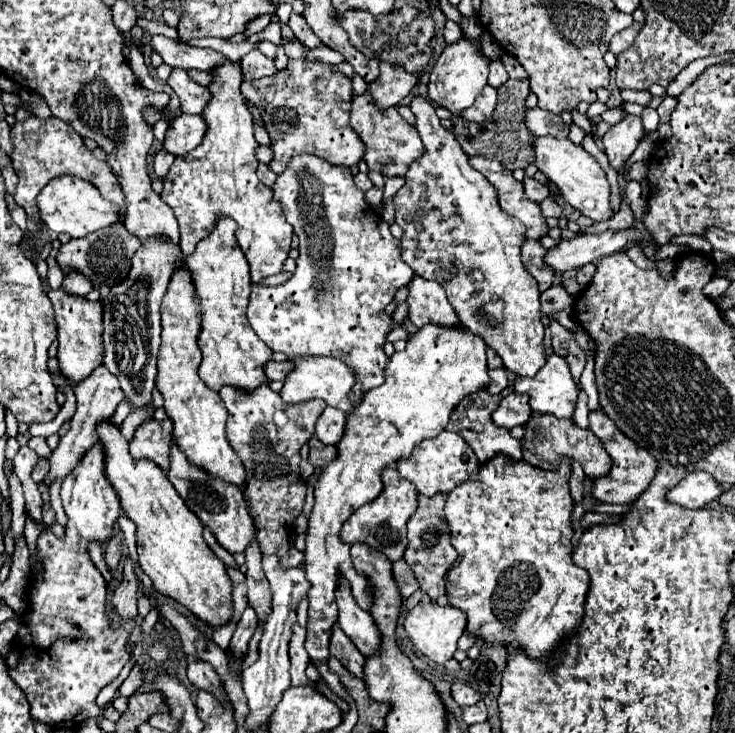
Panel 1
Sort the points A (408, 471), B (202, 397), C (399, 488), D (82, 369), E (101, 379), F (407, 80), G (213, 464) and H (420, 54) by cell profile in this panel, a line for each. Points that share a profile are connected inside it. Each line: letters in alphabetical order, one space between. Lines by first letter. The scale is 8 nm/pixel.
A
B G
C
D
E
F
H

